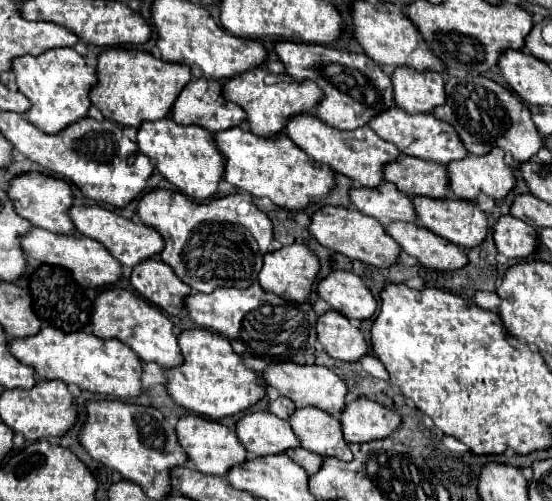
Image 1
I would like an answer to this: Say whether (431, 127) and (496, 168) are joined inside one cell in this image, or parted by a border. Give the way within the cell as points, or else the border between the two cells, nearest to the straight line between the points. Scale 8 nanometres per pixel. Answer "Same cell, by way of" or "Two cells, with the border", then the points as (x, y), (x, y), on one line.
Two cells, with the border (446, 165), (450, 164), (451, 162), (454, 162), (455, 160), (462, 160), (465, 156), (467, 156), (468, 153)

